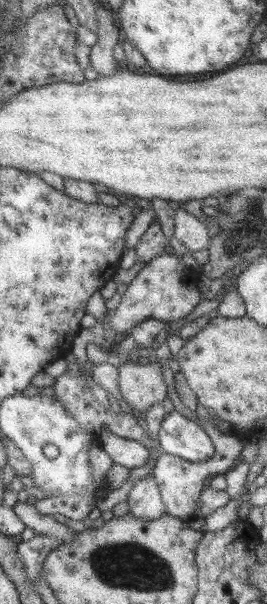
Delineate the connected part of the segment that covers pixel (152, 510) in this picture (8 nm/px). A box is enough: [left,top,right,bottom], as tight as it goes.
[126,474,166,521]

